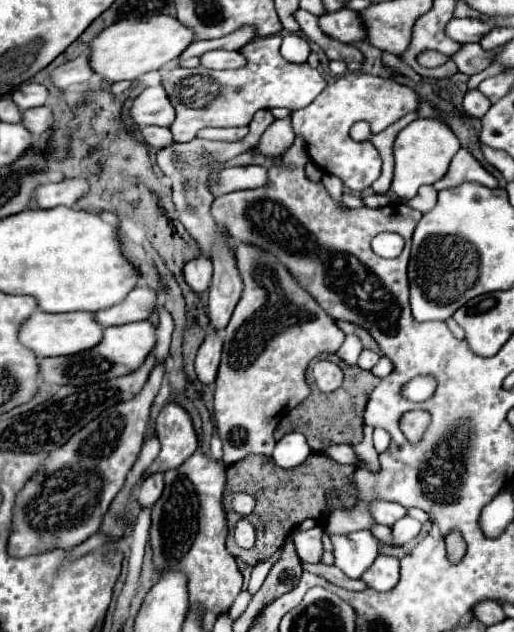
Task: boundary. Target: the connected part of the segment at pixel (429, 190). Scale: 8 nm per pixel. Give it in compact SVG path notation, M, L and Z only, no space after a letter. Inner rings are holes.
M421 186L415 198L411 198L411 200L401 198L399 202L401 204L409 204L411 208L415 208L419 212L429 212L435 206L435 202L437 202L437 190L433 186Z

